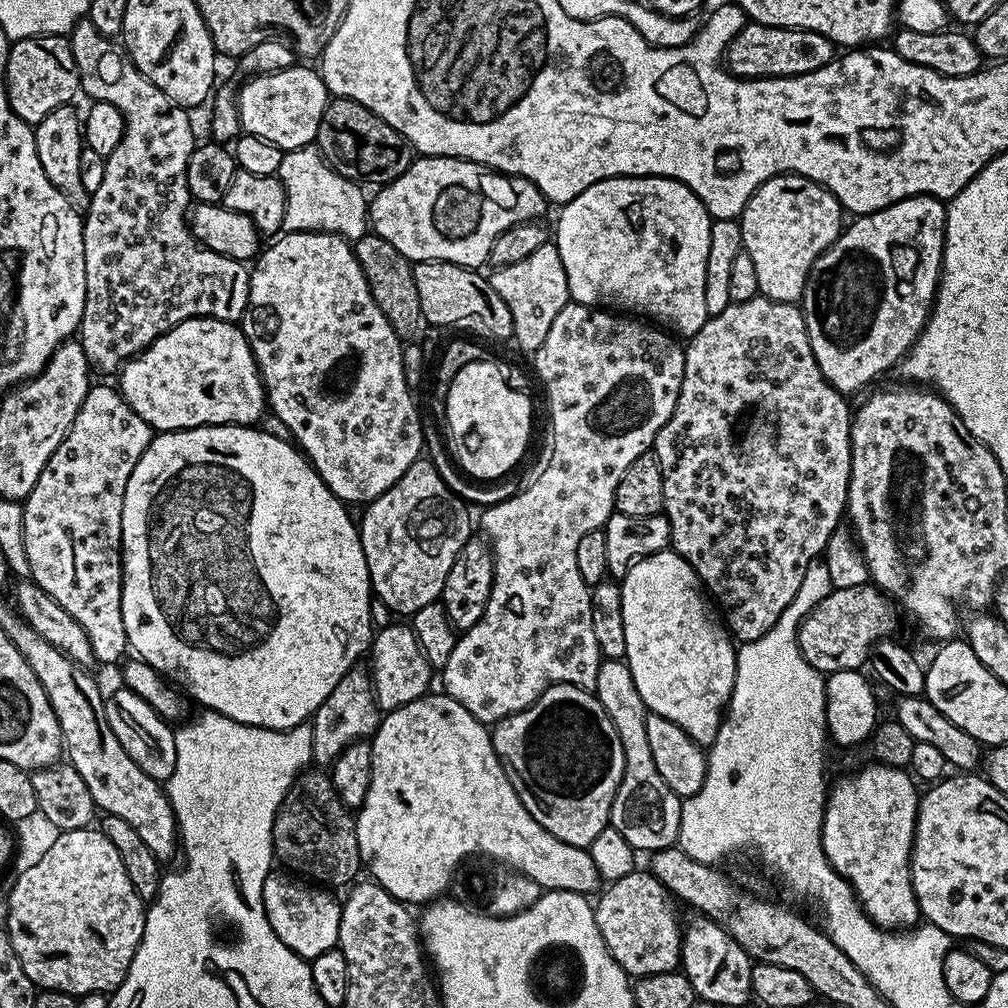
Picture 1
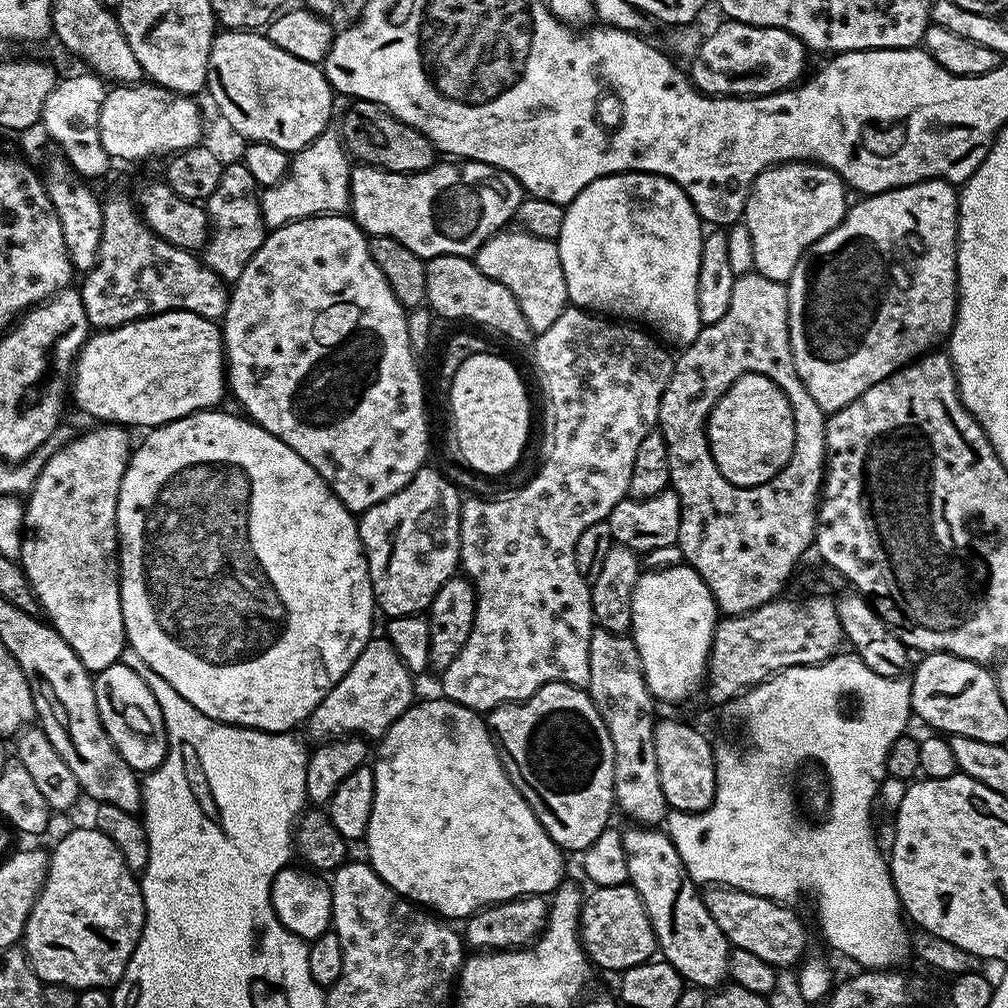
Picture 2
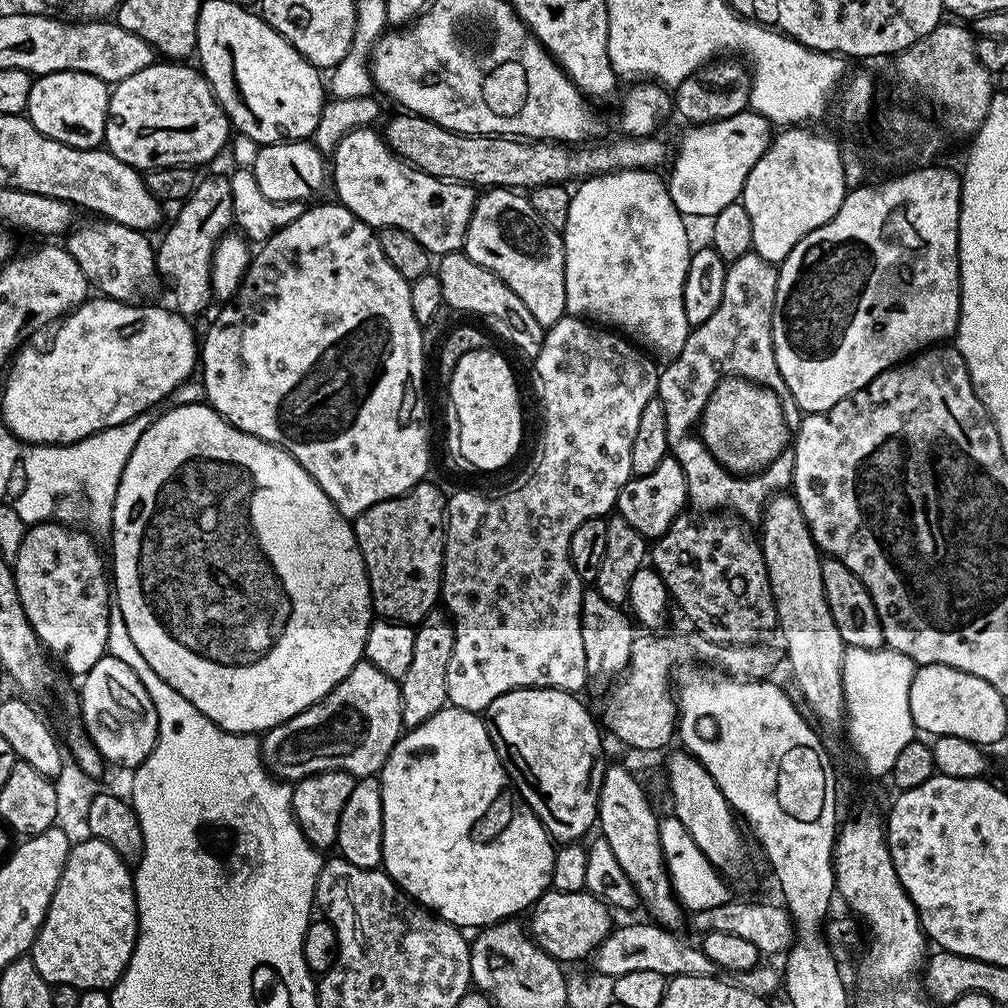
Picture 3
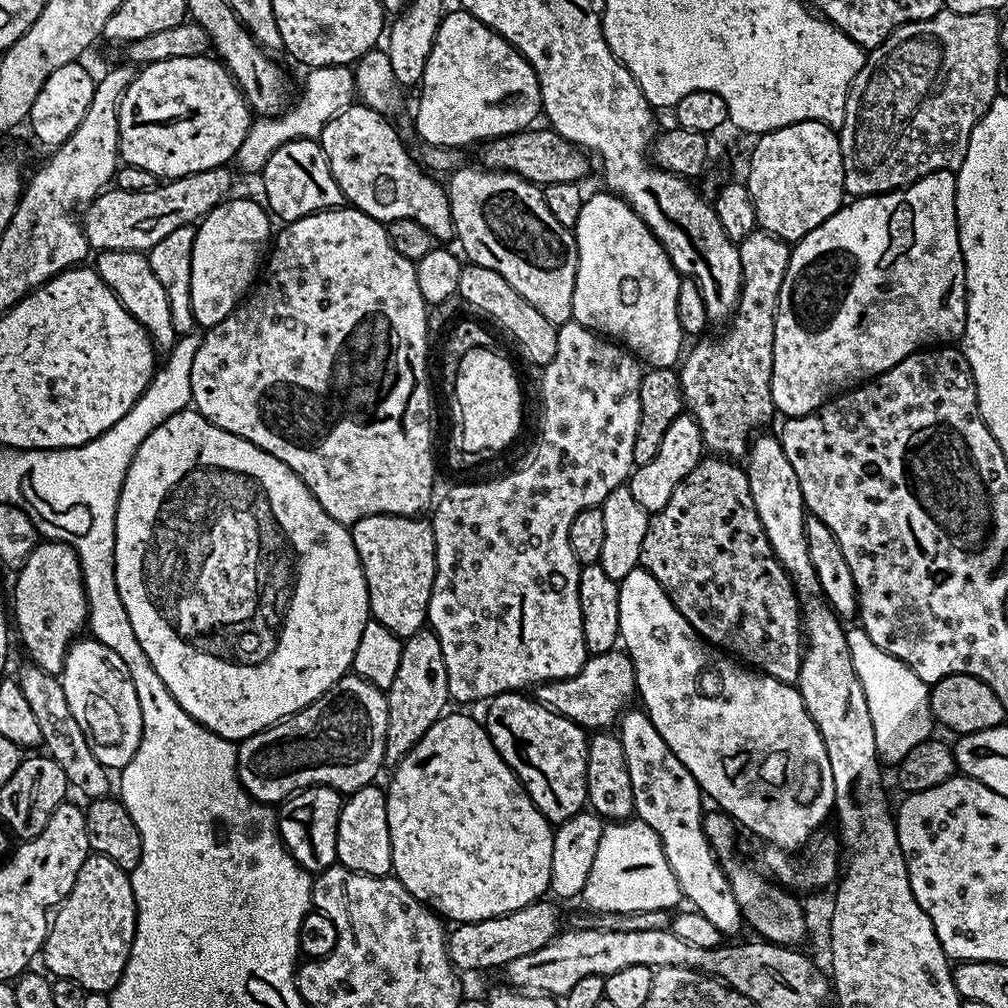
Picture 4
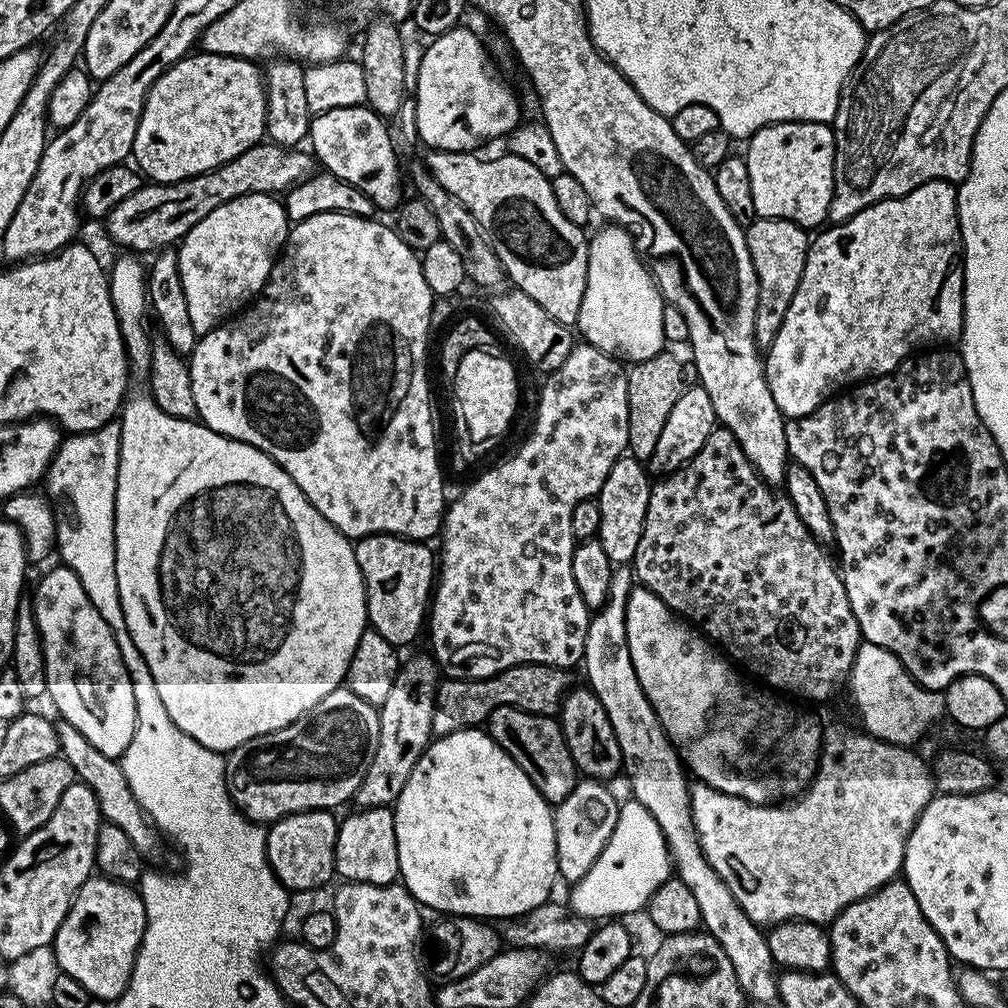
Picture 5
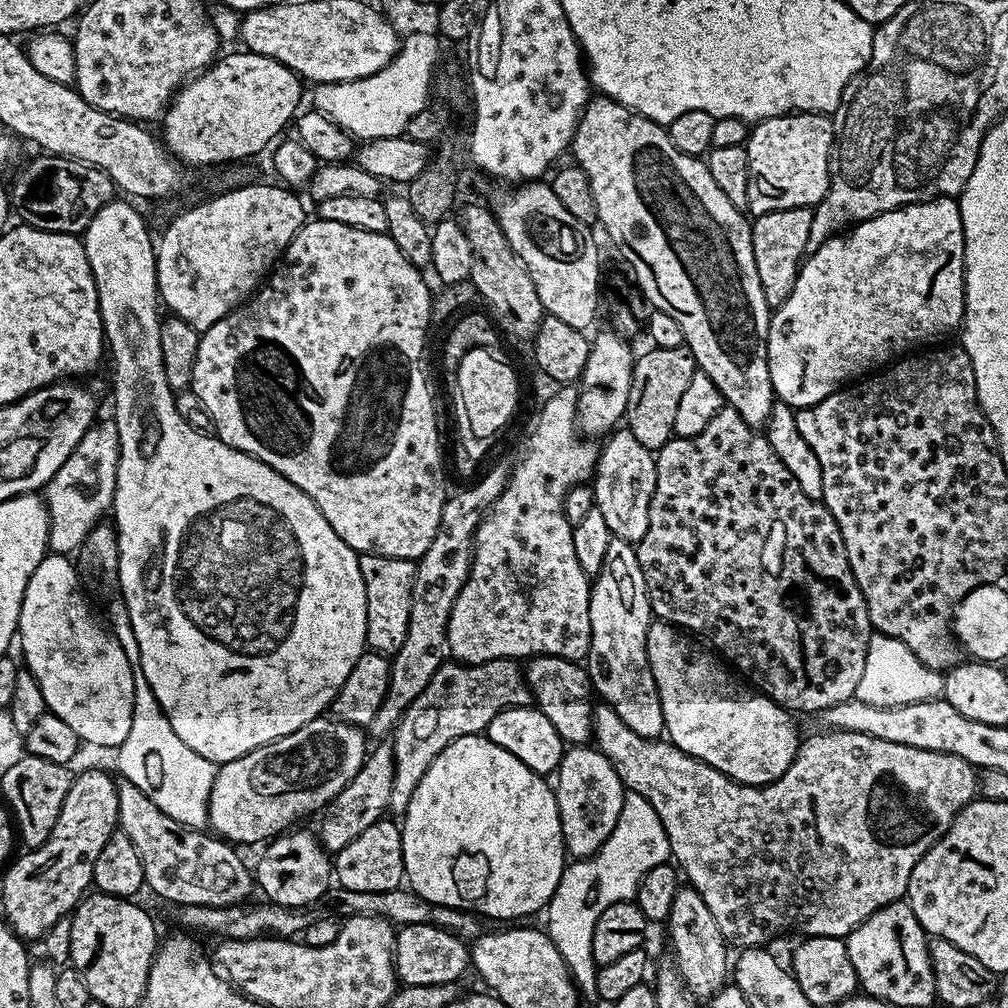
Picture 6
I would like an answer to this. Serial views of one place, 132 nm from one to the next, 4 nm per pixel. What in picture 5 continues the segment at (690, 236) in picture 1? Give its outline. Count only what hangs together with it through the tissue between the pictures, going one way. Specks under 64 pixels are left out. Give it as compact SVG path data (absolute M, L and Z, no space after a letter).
M604 226L588 242L586 294L582 294L582 310L578 310L575 327L585 341L598 350L624 362L654 358L665 351L662 314L665 298L648 265L636 250L632 233L619 226Z

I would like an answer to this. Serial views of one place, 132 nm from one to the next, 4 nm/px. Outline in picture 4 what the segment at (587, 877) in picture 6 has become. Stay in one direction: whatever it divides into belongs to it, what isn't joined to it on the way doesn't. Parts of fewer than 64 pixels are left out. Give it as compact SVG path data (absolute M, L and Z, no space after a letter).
M639 818L627 822L605 823L602 842L598 842L598 854L594 854L594 866L590 866L590 878L582 893L589 909L598 912L638 912L675 909L682 897L678 878L666 862L662 842L646 822Z

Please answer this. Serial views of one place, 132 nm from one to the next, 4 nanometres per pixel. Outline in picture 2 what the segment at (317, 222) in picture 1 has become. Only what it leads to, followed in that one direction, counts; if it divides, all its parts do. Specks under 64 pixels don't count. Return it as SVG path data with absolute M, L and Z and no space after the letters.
M332 128L324 131L314 142L295 153L289 161L288 172L279 183L259 193L260 209L269 229L281 228L291 221L316 215L341 215L351 205L349 182L352 164L339 133Z

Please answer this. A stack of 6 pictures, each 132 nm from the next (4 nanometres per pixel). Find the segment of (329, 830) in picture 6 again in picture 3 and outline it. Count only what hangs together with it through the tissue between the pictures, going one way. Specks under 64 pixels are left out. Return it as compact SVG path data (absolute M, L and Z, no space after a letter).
M444 610L427 612L415 625L415 629L414 655L406 674L398 681L402 698L402 722L405 729L426 722L426 718L438 714L438 710L442 710L448 704L446 674L450 666L450 654L454 654L456 637L456 627L452 624L451 616Z

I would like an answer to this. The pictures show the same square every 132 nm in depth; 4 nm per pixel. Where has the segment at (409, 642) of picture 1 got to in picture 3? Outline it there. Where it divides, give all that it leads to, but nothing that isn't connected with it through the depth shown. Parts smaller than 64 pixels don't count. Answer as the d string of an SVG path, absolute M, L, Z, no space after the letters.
M367 662L354 665L350 674L318 702L302 710L284 724L269 728L260 740L264 766L278 780L295 782L316 772L342 770L363 778L376 776L390 750L400 741L402 698L400 685L378 666Z

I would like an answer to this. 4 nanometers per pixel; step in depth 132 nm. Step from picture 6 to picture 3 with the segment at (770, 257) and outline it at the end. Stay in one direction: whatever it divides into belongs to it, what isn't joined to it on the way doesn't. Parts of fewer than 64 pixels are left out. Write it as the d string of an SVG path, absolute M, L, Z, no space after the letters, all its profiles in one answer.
M747 252L742 254L734 263L728 265L726 274L726 286L722 289L722 302L718 310L714 310L714 315L702 326L691 329L686 338L686 346L682 346L680 355L673 356L663 365L656 381L656 390L658 398L662 402L662 410L666 410L666 430L668 431L668 447L671 455L676 457L676 461L682 466L682 474L686 474L686 486L688 487L688 504L693 509L699 510L704 514L712 514L717 510L731 510L739 516L741 521L753 522L759 521L764 514L764 505L772 499L774 494L780 494L785 491L792 483L792 457L790 450L782 450L776 454L776 464L778 468L770 470L764 478L754 482L754 490L746 490L744 486L736 484L736 478L740 472L723 468L710 454L710 450L703 444L699 435L688 436L688 431L697 427L698 421L703 414L704 407L714 388L718 386L721 379L726 376L737 376L745 379L746 382L758 384L774 392L775 398L779 401L780 412L786 412L788 424L794 427L800 425L802 413L800 407L794 402L782 374L778 370L778 358L774 358L774 338L772 337L772 319L774 318L774 298L778 290L778 278L776 273L777 265L766 262L757 252Z

